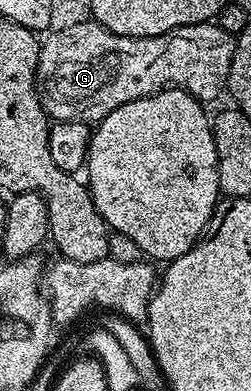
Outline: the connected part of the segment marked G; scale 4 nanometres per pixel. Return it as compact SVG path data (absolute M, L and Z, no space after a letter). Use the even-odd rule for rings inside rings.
M86 21L75 22L56 34L48 33L48 38L42 39L35 73L35 90L48 119L56 122L81 121L98 124L102 118L109 116L109 112L121 108L121 104L129 104L129 100L140 97L144 92L154 91L162 83L159 81L163 77L171 81L168 83L172 87L189 92L204 104L210 104L219 93L222 95L226 91L229 64L233 64L235 38L219 25L202 22L192 26L179 26L175 30L168 30L166 34L157 35L156 38L130 38L109 32L109 28L105 28L100 22Z

